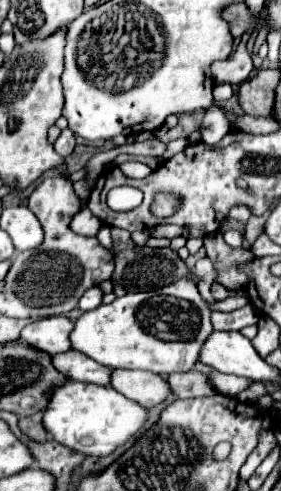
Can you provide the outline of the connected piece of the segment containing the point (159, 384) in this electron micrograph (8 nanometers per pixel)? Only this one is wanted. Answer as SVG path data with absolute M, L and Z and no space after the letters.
M114 370L112 386L126 398L148 408L158 406L172 396L168 380L146 370Z

